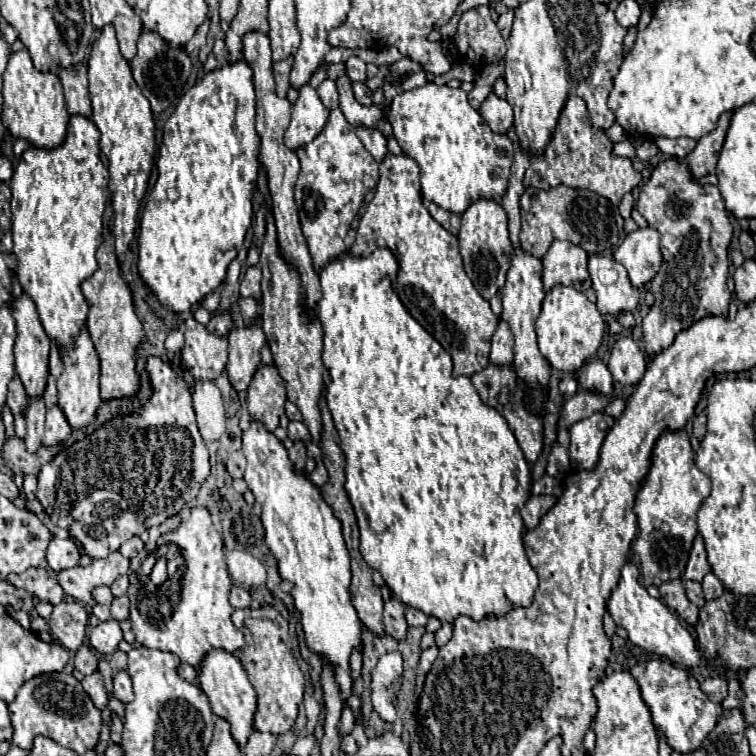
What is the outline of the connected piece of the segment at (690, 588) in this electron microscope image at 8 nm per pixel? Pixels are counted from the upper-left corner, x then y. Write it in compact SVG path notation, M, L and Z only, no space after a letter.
M685 579L685 593L687 593L689 601L693 601L697 607L703 607L703 605L705 605L705 597L703 597L703 589L701 589L701 583Z

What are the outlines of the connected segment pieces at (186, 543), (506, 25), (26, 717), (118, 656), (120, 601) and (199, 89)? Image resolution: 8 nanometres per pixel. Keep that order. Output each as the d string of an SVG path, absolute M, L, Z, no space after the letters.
M205 507L191 509L189 517L171 533L161 537L163 543L175 543L181 547L181 555L185 559L185 575L181 579L181 599L173 607L173 615L165 619L161 625L157 621L149 621L141 615L137 607L137 575L129 573L129 599L131 599L131 625L135 639L147 649L159 649L173 653L181 659L181 663L189 663L197 671L201 669L201 661L211 649L223 649L227 653L239 653L245 645L243 633L231 623L233 607L229 603L231 579L225 565L223 541L221 535L213 529L211 515Z
M509 9L507 13L503 13L503 15L499 15L499 19L497 19L497 27L499 27L499 31L501 31L503 39L507 39L507 37L509 37L511 23L513 23L513 11L511 11L511 9Z
M57 673L25 681L15 701L9 703L9 713L13 723L13 743L29 751L33 747L35 735L47 735L53 741L61 743L63 747L77 751L79 755L83 755L87 749L95 749L101 731L101 711L97 711L91 701L89 709L85 709L85 705L87 705L87 693L73 675Z
M117 650L111 657L109 664L113 669L113 674L120 670L126 670L128 663L127 654L121 650Z
M125 595L113 599L113 603L111 603L111 615L117 621L123 621L123 619L129 617L129 599Z
M235 61L197 81L165 121L157 159L159 177L139 221L137 269L169 311L189 311L193 303L209 295L225 279L229 263L237 257L237 245L243 245L253 219L253 193L259 175L261 137L255 131L255 109L253 67L247 61Z

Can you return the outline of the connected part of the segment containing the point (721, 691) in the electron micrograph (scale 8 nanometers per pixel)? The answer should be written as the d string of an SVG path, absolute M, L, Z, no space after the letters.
M719 675L717 677L711 677L711 679L705 679L701 683L701 691L713 701L713 703L721 703L727 695L727 681L721 679Z

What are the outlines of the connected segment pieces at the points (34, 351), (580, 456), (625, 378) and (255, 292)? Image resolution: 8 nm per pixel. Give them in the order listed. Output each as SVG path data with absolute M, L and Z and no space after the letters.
M21 295L13 301L13 317L17 323L17 339L15 339L15 369L19 379L23 381L23 387L29 395L29 399L39 399L45 393L47 375L49 375L49 337L45 337L45 331L41 329L41 321L37 321L37 309L29 297Z
M595 413L571 425L568 454L572 467L581 470L593 469L597 465L603 439L613 423L615 419L607 413Z
M619 337L611 349L611 357L607 363L615 381L623 385L635 385L643 377L647 363L645 353L631 337Z
M249 267L240 283L240 297L261 297L261 289L259 289L259 281L261 281L261 267Z

